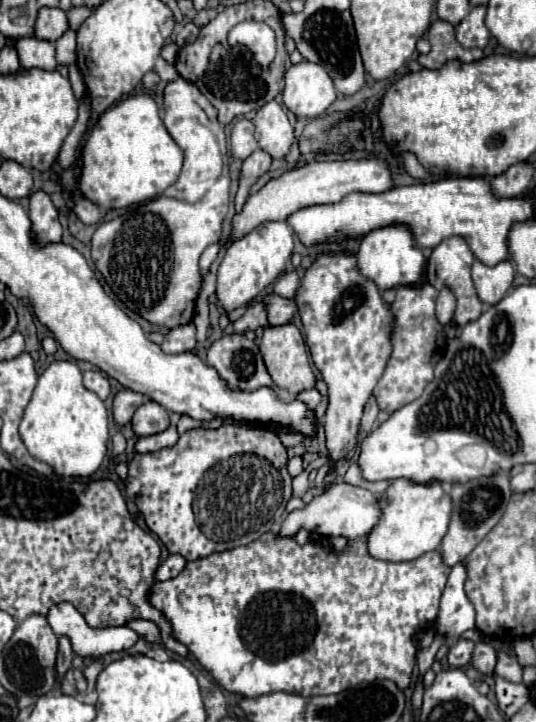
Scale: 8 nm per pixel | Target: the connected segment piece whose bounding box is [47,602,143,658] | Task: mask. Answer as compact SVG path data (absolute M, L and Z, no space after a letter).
M59 602L51 606L47 620L57 636L67 636L71 648L79 656L101 658L109 652L121 652L131 648L143 636L127 626L117 628L91 628L85 618L69 604Z

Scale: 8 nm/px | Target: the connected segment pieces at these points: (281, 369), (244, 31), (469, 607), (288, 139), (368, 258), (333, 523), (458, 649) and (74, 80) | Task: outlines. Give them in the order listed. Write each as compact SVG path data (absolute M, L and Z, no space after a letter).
M293 324L267 326L263 332L263 338L261 338L261 354L263 354L265 366L267 366L273 382L279 388L285 388L293 394L315 388L315 374L313 374L309 358L307 358L307 346L305 346L305 340L297 326L293 326Z
M257 20L239 22L229 32L227 42L229 46L243 44L253 54L253 60L261 68L267 68L275 58L275 32L265 22L257 22Z
M459 562L453 566L441 596L437 632L447 634L451 640L457 640L463 632L475 628L475 608L463 590L465 580L467 580L467 570L465 564Z
M275 100L257 110L253 124L259 146L271 154L271 158L285 158L289 154L289 148L295 142L293 126L289 124L285 110Z
M387 226L367 234L361 240L357 262L361 274L373 280L381 292L397 286L413 286L425 282L425 256L415 246L413 234L407 226Z
M341 482L341 484L329 486L321 496L313 498L305 508L291 512L287 520L283 522L279 534L295 536L299 528L305 528L323 536L345 536L347 540L355 540L355 538L365 538L373 530L373 526L379 522L381 514L383 512L379 506L379 498L373 492Z
M457 640L455 644L451 644L449 648L449 664L453 668L461 668L461 666L467 666L473 658L473 648L475 644L471 640Z
M76 63L70 64L68 66L68 74L73 92L77 100L80 100L85 91L85 83L83 75L81 74L81 71L79 70Z

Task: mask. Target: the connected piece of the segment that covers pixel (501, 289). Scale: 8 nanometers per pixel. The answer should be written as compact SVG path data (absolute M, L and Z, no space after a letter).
M475 260L473 272L471 272L479 298L491 306L495 302L499 302L499 298L503 298L503 294L511 288L513 274L515 274L515 270L513 270L511 260L503 260L497 266L487 266L487 264Z

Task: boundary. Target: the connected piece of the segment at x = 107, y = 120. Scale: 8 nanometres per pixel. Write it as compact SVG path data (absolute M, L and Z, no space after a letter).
M147 94L127 96L105 110L93 126L83 148L79 192L105 210L125 208L163 194L179 178L181 166L183 150L165 130L155 100Z

